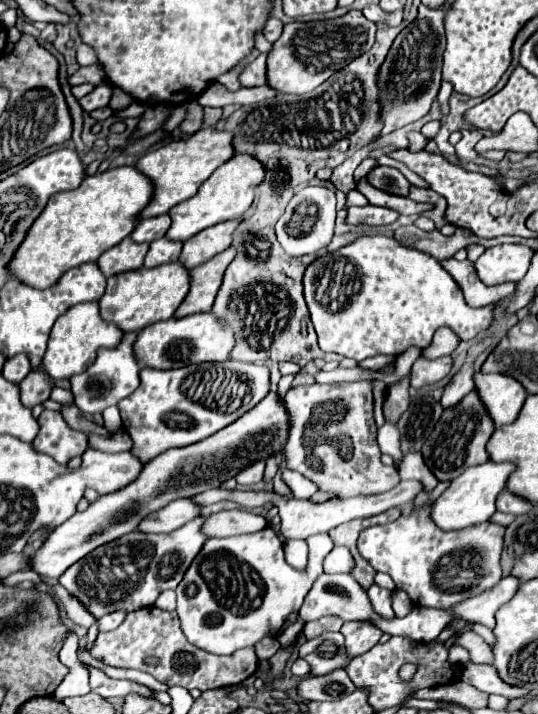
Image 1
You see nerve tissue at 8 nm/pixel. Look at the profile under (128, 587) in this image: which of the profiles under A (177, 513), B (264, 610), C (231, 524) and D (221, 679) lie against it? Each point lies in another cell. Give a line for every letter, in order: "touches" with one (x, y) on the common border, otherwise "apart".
A: touches (170, 531)
B: touches (190, 564)
C: touches (202, 531)
D: touches (140, 608)

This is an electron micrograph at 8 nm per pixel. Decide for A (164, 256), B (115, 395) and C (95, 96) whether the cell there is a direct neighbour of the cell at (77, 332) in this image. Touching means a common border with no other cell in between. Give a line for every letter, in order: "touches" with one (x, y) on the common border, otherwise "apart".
A: apart
B: touches (96, 355)
C: apart

